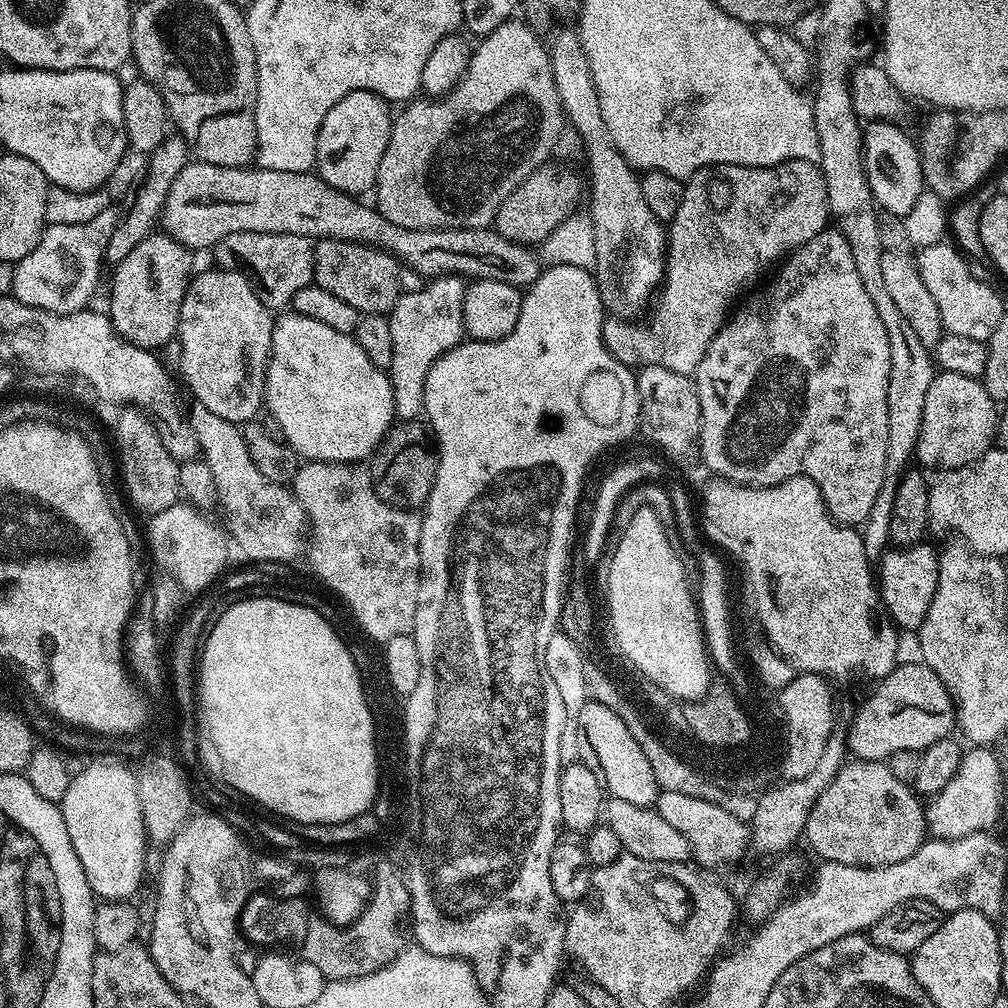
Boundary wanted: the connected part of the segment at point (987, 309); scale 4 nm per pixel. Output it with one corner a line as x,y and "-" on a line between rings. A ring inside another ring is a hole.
951,243
921,248
914,259
919,277
938,305
945,331
987,343
1006,314
1001,296
988,283
972,274
966,264
967,259

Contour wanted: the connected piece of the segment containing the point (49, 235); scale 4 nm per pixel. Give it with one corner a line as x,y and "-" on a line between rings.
109,206
85,224
48,224
42,238
26,258
14,265
14,286
11,295
26,306
41,308
65,316
89,307
100,282
100,267
105,267
110,234
118,226
121,213

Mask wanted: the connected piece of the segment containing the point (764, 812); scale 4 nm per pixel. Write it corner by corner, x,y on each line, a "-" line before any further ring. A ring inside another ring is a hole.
833,731
832,737
826,742
826,750
822,750
822,758
818,758
818,766
814,766
814,770
810,770
810,774
806,774
806,778
798,778
787,782
780,782
777,788
772,788
760,801
756,804
756,813
750,819
750,840
760,852
780,852
776,854
784,854
789,851
788,848
797,839
798,841
804,835
804,827
806,826
806,818
810,814
810,810
814,806
814,802
818,802
818,798
822,794
824,788
835,776
840,773
840,769
846,763
846,736
843,731

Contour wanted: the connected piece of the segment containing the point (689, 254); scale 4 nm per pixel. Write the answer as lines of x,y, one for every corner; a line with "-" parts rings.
787,160
773,168
711,164
709,168
698,170
686,181
682,206
678,206
678,214
674,214
666,228
664,279
651,309
652,321
648,324
648,332
632,328
633,321
628,318
605,319
604,341
610,354
629,366
657,364
667,370
695,373
710,342
730,315
728,303
759,272
791,256
803,244
810,242
810,238
825,231
829,224
826,178
820,173
819,164

